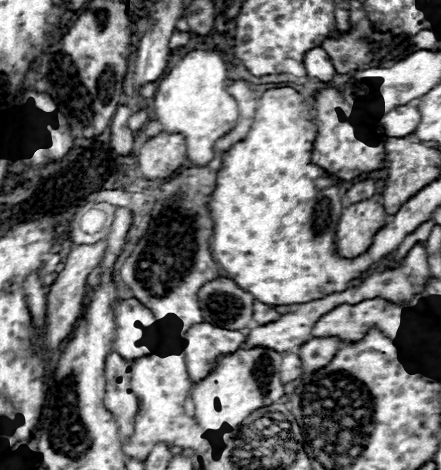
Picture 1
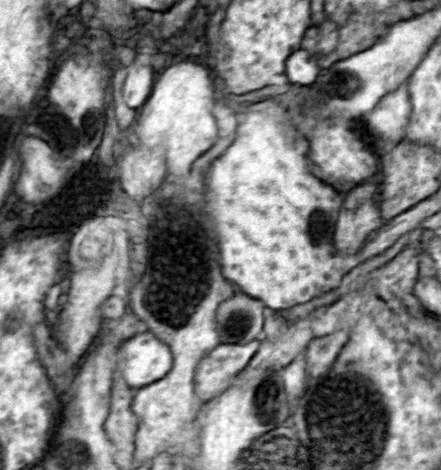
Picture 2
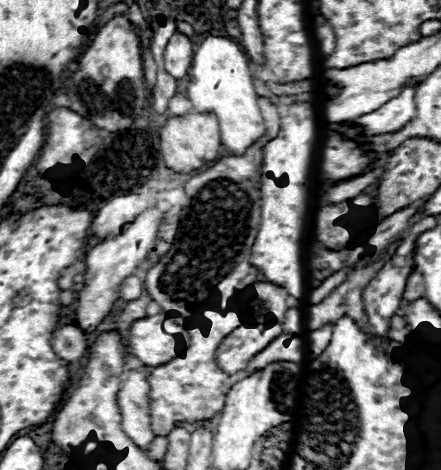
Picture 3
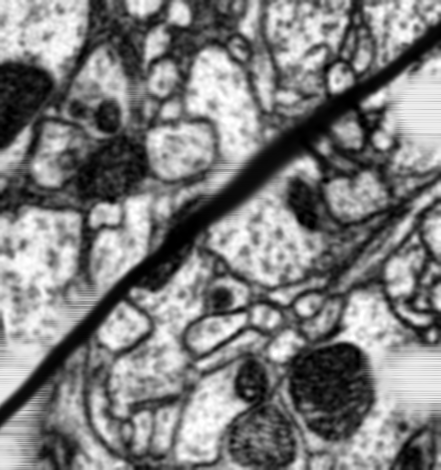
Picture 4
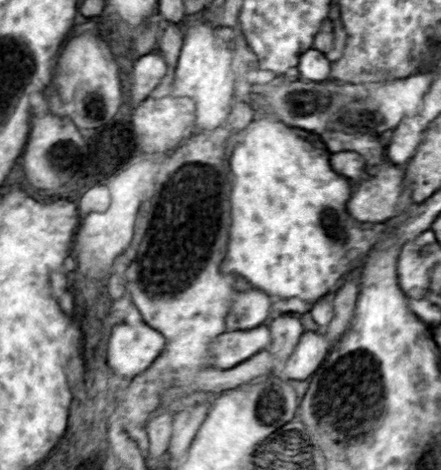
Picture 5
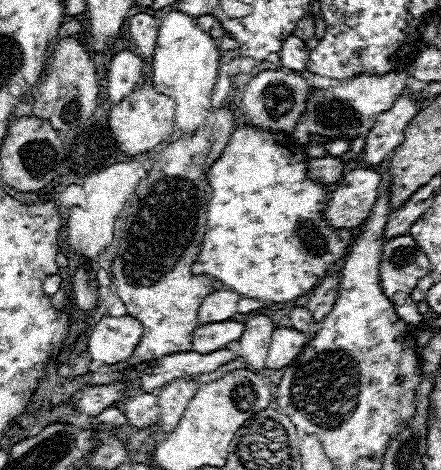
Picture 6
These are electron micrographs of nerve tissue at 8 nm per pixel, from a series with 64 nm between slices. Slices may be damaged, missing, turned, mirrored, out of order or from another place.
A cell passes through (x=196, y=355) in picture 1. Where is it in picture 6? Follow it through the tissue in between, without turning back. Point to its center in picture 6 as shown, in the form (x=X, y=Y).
(x=209, y=337)

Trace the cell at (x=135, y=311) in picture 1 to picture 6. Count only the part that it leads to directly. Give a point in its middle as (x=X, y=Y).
(x=114, y=339)

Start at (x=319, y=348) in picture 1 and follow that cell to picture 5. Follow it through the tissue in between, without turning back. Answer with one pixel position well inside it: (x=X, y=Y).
(x=344, y=304)

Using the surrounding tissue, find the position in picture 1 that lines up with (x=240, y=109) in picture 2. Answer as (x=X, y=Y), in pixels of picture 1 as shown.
(x=259, y=92)

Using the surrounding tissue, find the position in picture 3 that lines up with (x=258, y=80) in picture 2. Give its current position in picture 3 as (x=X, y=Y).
(x=295, y=71)

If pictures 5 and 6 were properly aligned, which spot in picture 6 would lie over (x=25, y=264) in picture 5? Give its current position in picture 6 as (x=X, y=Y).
(x=18, y=261)

